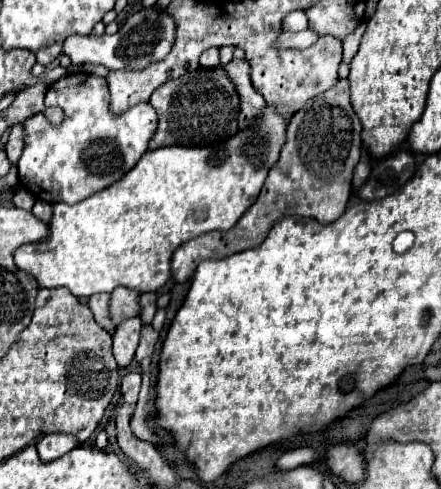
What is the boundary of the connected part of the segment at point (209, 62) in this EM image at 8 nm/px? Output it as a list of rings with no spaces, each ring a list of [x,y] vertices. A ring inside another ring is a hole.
[[[206,49],[202,55],[200,55],[200,67],[206,67],[206,69],[214,69],[214,67],[220,67],[220,61],[218,61],[218,49]]]

